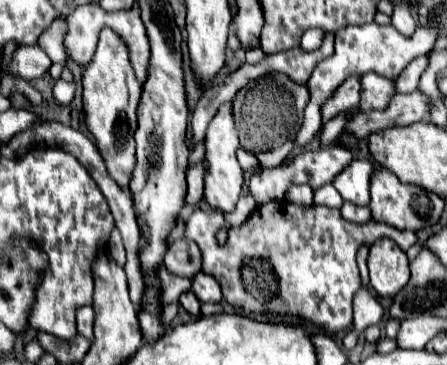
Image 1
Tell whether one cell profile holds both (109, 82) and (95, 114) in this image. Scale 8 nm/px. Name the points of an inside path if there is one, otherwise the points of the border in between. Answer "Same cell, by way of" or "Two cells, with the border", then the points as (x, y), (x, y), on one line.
Same cell, by way of (113, 101)

